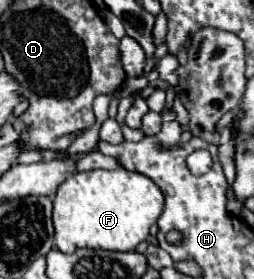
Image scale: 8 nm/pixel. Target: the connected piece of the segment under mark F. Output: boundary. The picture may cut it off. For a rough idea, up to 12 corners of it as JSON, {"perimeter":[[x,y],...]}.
{"perimeter":[[89,170],[53,200],[61,252],[133,252],[163,212],[139,172]]}

